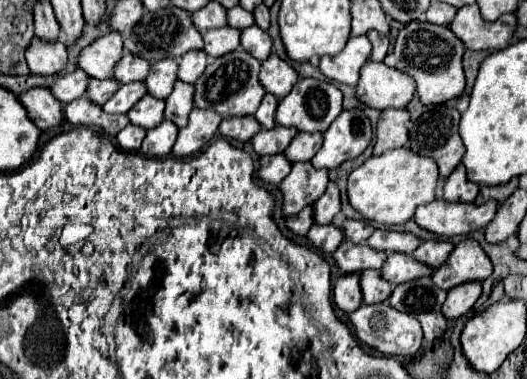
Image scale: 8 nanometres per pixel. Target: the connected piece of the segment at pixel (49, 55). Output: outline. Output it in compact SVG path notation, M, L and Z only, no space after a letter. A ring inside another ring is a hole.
M39 39L31 41L31 47L27 49L27 63L31 73L35 75L55 75L61 73L67 65L67 47L59 41L45 43Z

